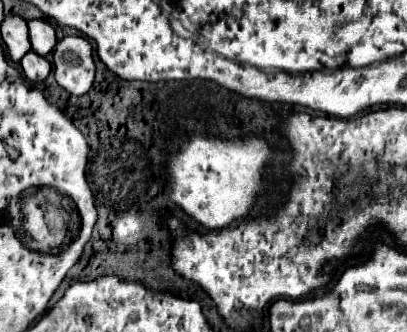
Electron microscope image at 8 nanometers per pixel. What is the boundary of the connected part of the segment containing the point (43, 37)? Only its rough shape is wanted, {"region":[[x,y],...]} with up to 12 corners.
{"region":[[30,20],[32,50],[48,56],[58,42],[46,20]]}

